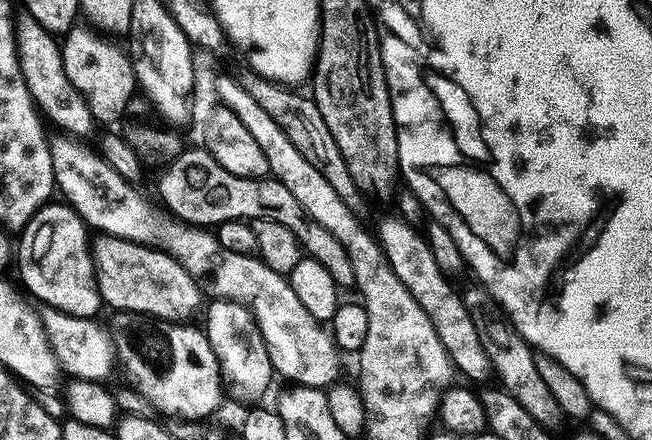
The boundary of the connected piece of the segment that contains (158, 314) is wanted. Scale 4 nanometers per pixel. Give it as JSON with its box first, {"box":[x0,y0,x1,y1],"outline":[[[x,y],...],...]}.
{"box":[91,235,200,322],"outline":[[[97,235],[91,241],[92,264],[96,268],[96,285],[101,301],[116,312],[135,312],[137,316],[153,320],[188,322],[200,308],[200,288],[197,277],[186,271],[168,252],[147,244],[136,244],[117,236]]]}

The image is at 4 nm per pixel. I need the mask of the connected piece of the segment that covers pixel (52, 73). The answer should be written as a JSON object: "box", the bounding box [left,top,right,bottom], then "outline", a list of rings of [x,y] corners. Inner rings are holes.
{"box":[16,18,94,138],"outline":[[[24,18],[21,24],[19,21],[18,26],[16,28],[16,52],[20,58],[20,69],[32,95],[32,101],[49,121],[52,119],[60,127],[57,129],[61,133],[72,138],[86,138],[82,136],[90,135],[92,127],[94,127],[92,111],[90,106],[86,106],[82,94],[74,86],[74,82],[70,82],[70,78],[66,78],[61,45],[36,20]]]}

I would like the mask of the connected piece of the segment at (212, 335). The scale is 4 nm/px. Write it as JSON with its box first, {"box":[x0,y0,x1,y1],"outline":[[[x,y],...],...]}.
{"box":[206,298,274,400],"outline":[[[216,298],[211,301],[213,304],[208,308],[208,328],[206,335],[214,354],[220,363],[220,375],[229,385],[236,387],[236,392],[246,399],[252,400],[255,396],[260,396],[274,381],[272,363],[266,342],[256,325],[256,319],[252,316],[252,309],[246,304],[231,298]]]}

